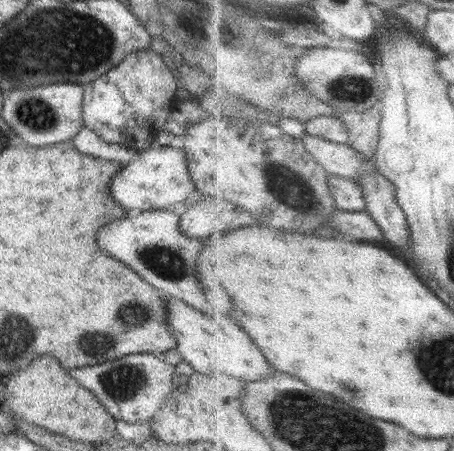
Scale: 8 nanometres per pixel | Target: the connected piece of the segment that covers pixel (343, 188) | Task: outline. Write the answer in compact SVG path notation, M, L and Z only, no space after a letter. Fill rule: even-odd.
M331 174L330 184L332 196L341 210L365 211L368 208L364 189L357 179Z

